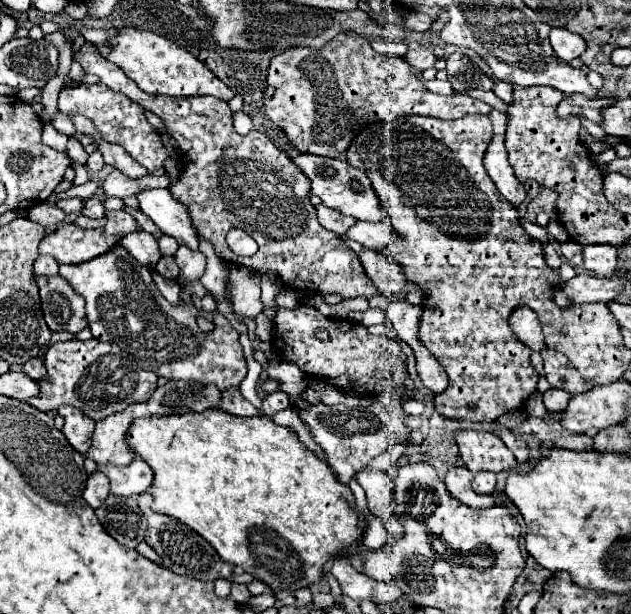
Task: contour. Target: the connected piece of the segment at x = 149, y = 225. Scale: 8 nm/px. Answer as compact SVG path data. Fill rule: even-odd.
M126 206L125 211L127 213L130 213L130 215L132 215L136 219L138 225L142 227L142 229L144 229L146 233L154 235L156 239L160 239L160 237L164 235L164 233L162 233L162 231L160 231L160 229L158 229L158 227L156 227L156 225L152 223L152 221L150 221L150 217L148 217L148 215L144 215L142 211L135 211L129 206Z

